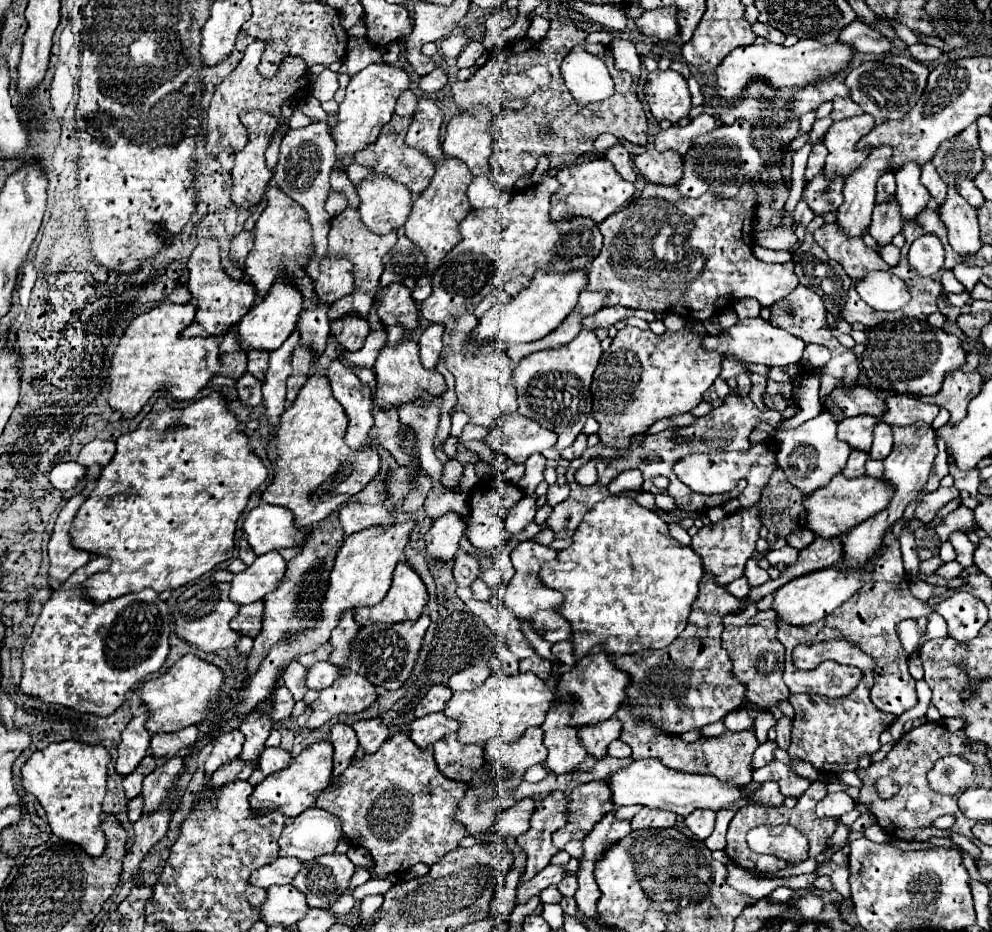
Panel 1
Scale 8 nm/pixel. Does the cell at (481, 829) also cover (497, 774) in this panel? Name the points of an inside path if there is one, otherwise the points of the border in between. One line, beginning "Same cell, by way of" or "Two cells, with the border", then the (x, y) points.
Same cell, by way of (484, 820), (485, 809)

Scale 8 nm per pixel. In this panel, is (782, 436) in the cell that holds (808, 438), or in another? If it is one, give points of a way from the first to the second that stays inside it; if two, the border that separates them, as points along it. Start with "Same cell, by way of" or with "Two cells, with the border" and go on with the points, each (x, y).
Same cell, by way of (795, 435)

